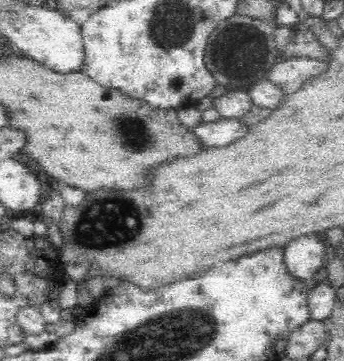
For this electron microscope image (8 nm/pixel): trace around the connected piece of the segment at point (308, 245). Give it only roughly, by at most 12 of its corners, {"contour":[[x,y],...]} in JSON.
{"contour":[[301,236],[283,248],[287,275],[308,282],[325,245]]}

